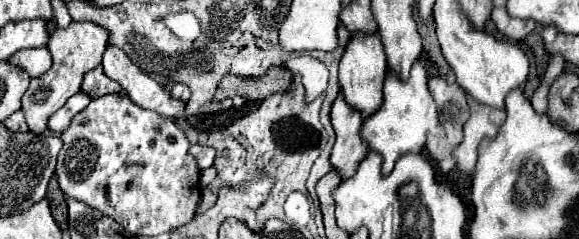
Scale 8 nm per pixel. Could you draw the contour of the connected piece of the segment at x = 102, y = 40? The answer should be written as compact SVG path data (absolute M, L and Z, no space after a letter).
M71 22L67 28L57 28L47 44L51 56L53 56L53 66L45 76L33 78L29 84L29 90L23 94L23 114L29 126L29 132L33 134L43 134L47 128L47 120L51 114L55 114L65 102L81 90L83 76L85 72L97 68L101 64L103 52L109 46L109 32L105 32L103 26L95 22Z

